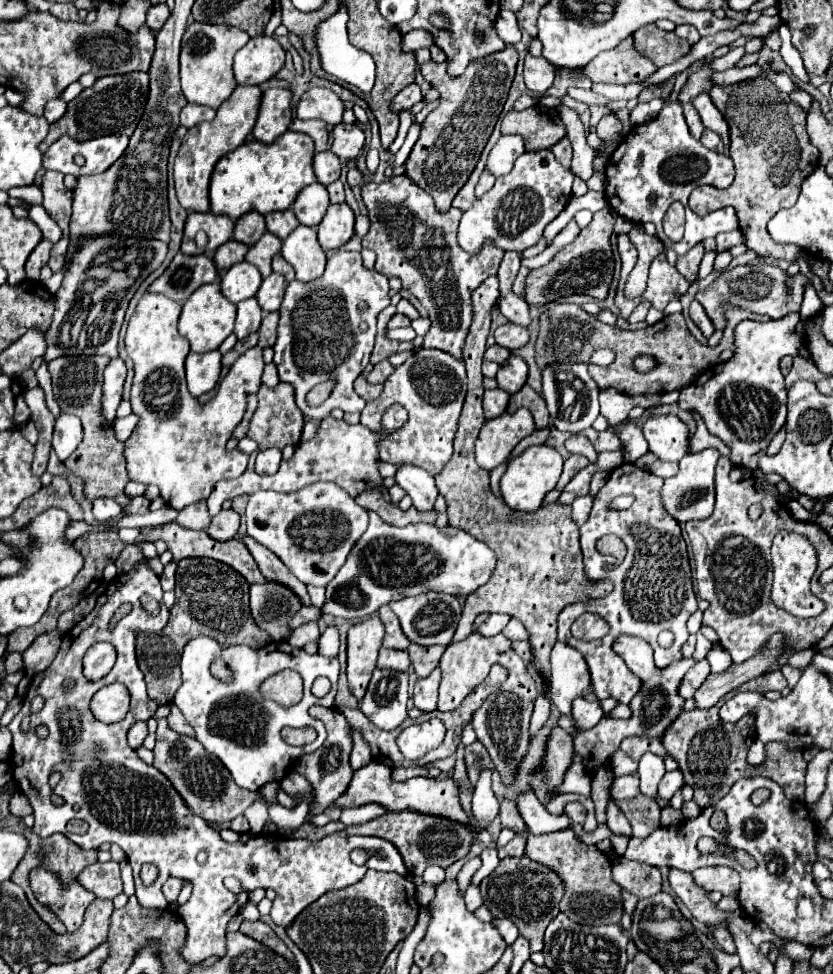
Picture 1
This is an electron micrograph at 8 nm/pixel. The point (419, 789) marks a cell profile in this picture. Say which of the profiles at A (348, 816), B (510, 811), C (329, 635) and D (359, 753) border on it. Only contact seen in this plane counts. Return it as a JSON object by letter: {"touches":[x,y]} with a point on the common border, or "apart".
{"A":{"touches":[367,803]},"B":"apart","C":"apart","D":{"touches":[363,766]}}

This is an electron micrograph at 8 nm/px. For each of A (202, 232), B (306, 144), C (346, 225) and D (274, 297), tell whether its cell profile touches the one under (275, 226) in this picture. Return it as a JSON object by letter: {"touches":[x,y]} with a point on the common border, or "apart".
{"A":"apart","B":{"touches":[277,210]},"C":"apart","D":"apart"}

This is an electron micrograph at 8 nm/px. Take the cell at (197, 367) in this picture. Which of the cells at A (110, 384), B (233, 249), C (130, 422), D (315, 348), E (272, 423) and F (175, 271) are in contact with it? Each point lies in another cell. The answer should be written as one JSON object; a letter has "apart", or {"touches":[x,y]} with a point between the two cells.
{"A":"apart","B":"apart","C":"apart","D":"apart","E":"apart","F":"apart"}

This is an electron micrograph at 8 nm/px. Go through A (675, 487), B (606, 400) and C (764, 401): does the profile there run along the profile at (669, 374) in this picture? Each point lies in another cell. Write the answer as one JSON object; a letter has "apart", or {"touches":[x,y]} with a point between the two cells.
{"A":"apart","B":{"touches":[638,395]},"C":{"touches":[742,321]}}

